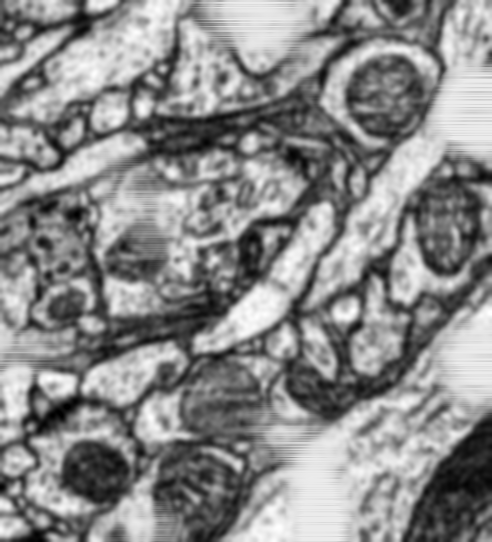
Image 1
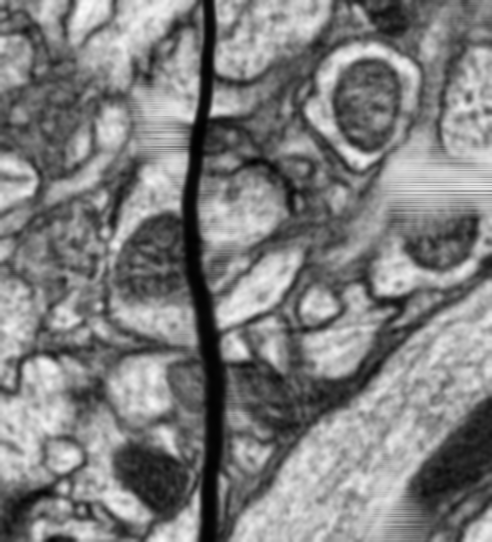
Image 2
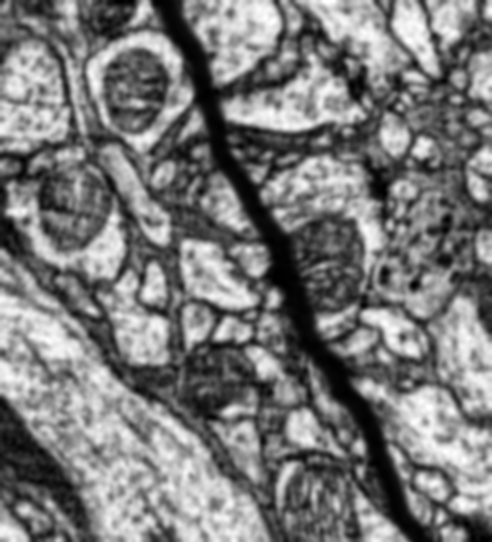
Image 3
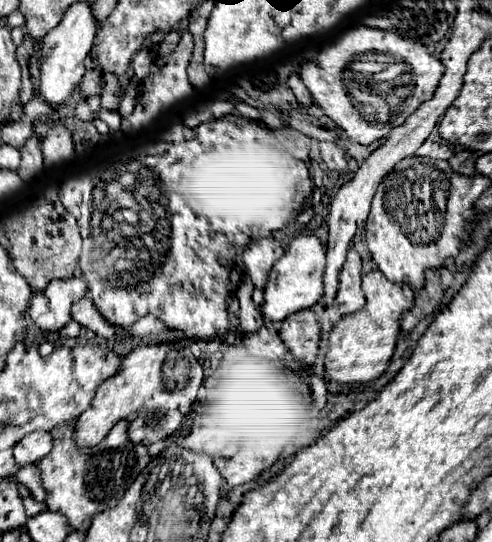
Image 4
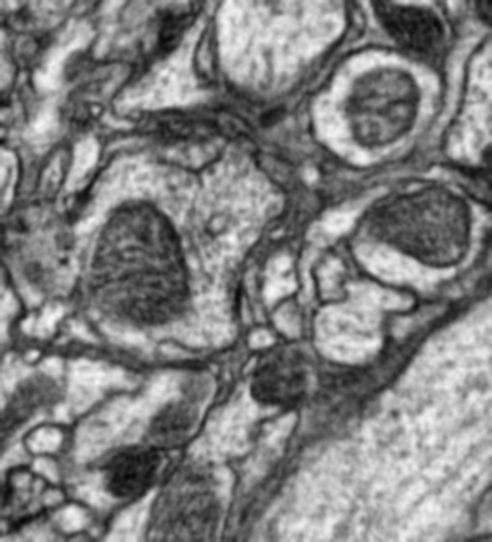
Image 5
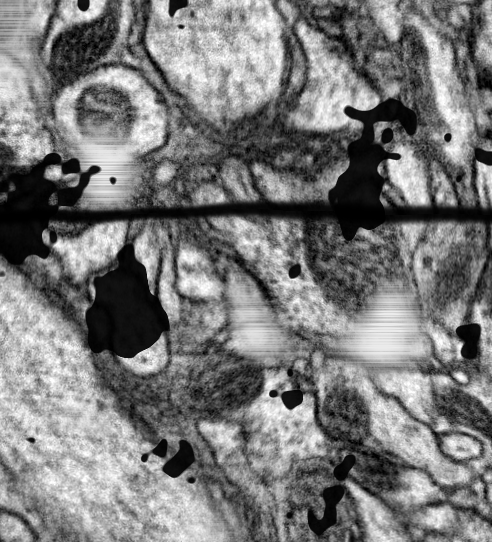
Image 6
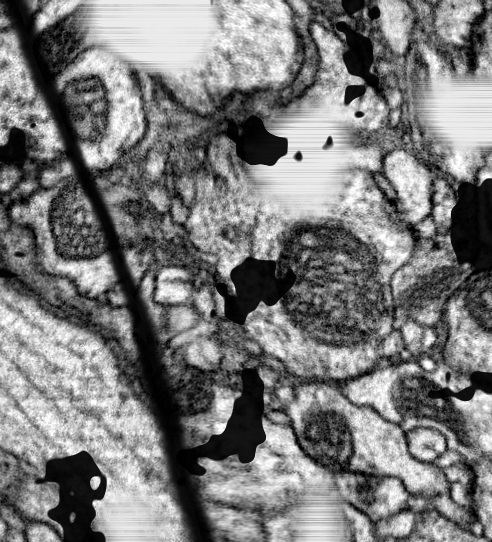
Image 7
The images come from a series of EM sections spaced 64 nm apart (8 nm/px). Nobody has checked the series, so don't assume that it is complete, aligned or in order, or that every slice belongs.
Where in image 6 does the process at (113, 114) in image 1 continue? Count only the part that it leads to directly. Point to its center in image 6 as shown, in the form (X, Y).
(404, 164)

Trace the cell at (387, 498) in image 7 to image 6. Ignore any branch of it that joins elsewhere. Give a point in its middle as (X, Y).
(404, 488)

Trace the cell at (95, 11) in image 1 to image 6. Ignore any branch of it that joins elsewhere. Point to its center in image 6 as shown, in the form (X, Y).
(438, 106)

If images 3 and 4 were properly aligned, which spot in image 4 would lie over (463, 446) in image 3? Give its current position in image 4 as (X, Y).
(2, 408)

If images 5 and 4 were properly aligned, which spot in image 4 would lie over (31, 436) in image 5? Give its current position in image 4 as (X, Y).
(22, 443)

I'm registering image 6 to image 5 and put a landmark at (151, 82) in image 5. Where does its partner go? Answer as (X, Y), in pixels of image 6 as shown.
(346, 86)

